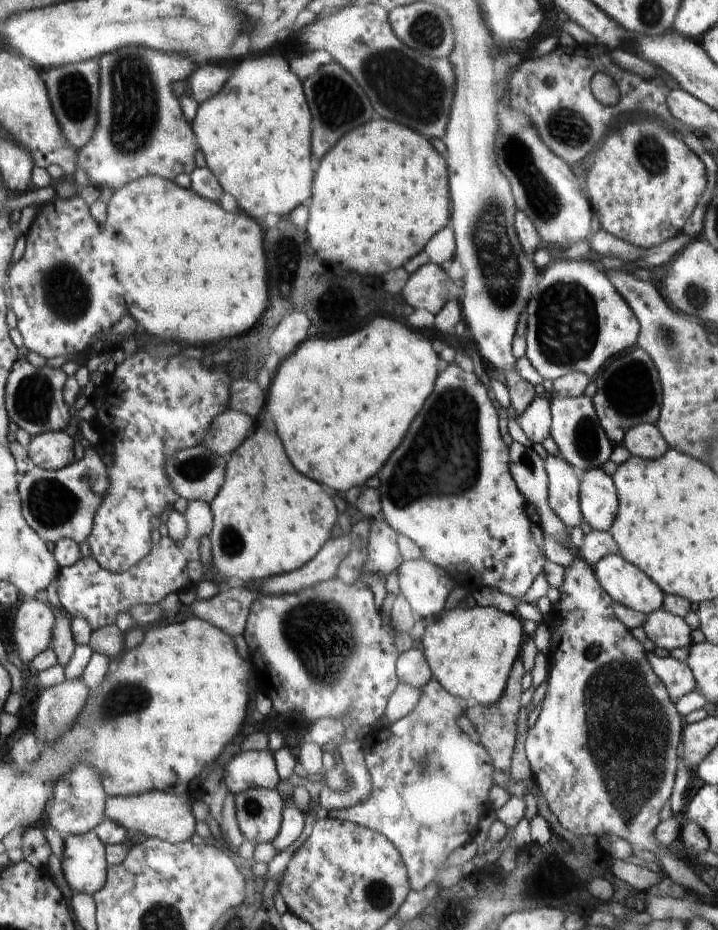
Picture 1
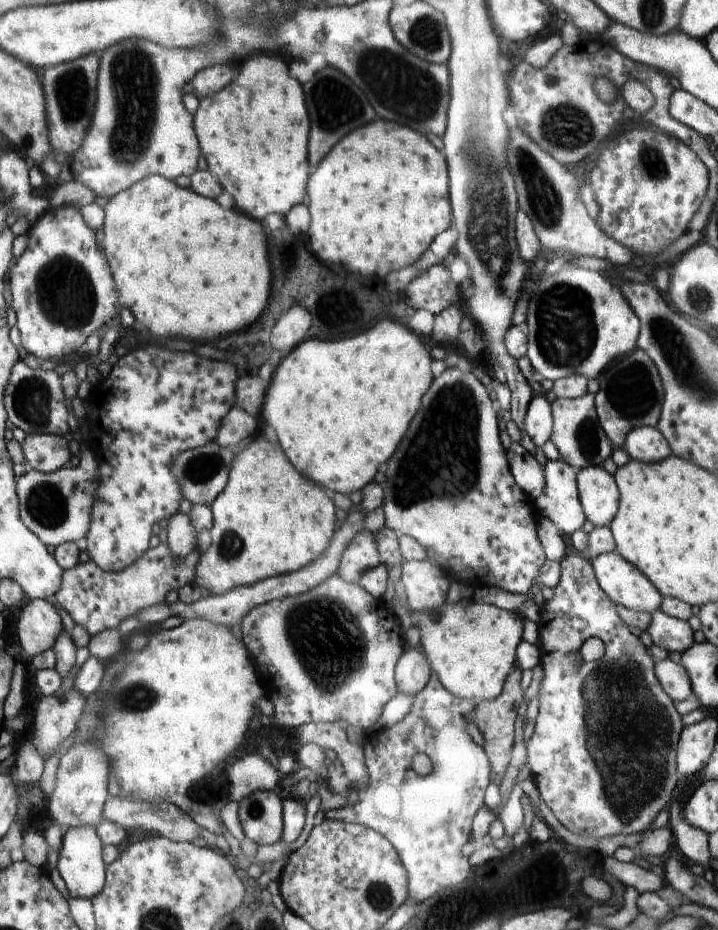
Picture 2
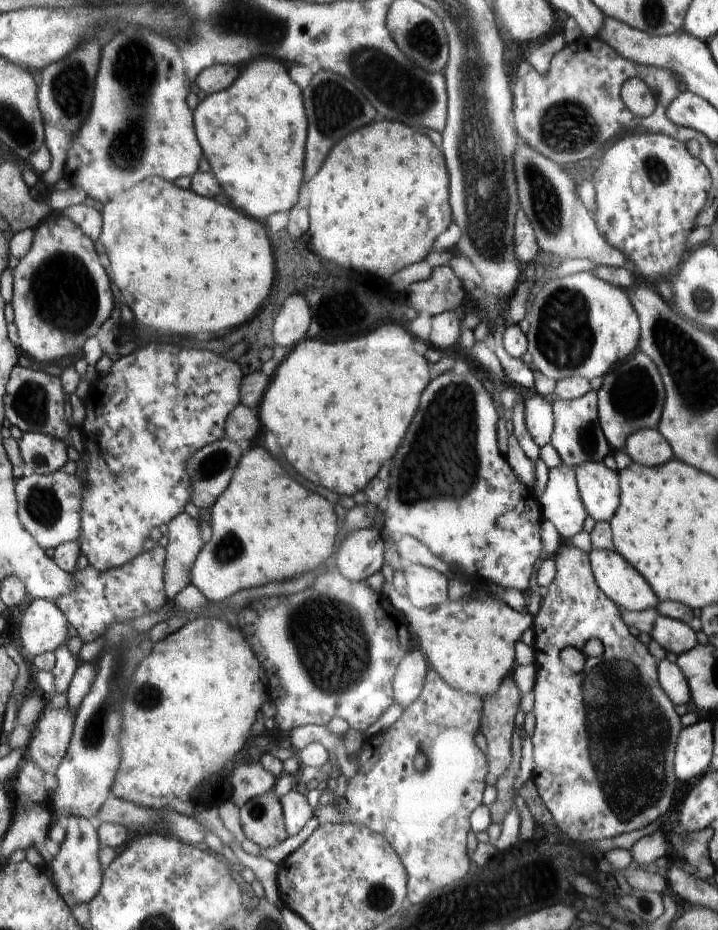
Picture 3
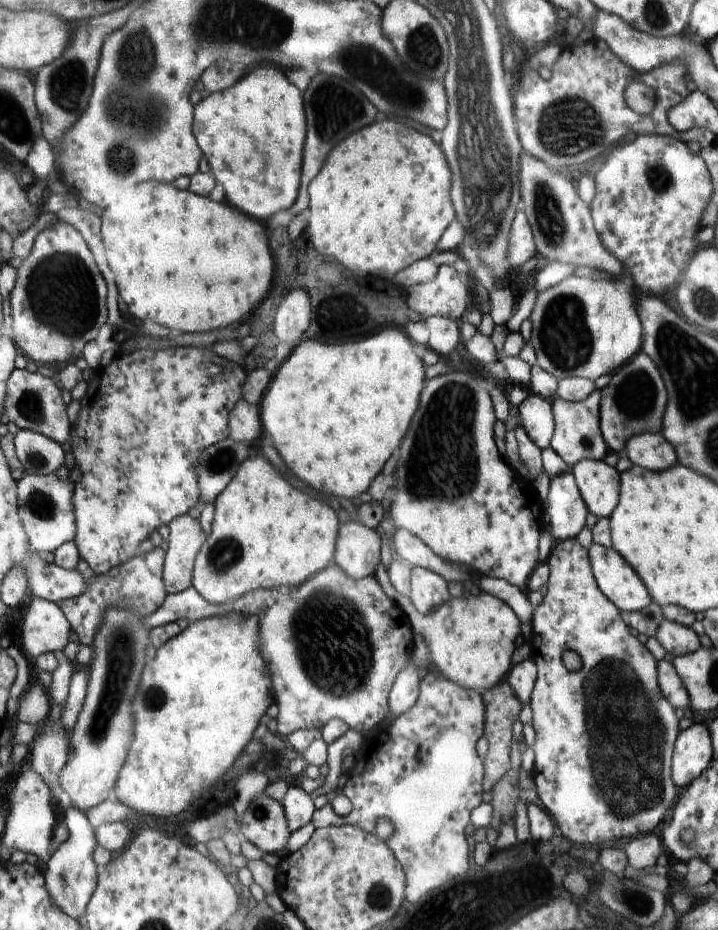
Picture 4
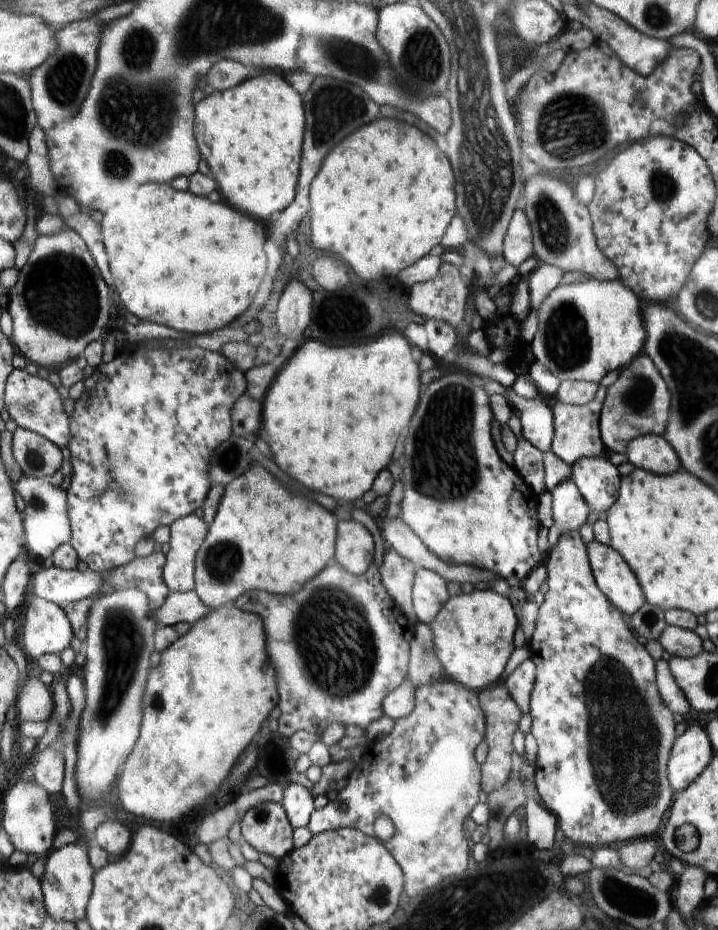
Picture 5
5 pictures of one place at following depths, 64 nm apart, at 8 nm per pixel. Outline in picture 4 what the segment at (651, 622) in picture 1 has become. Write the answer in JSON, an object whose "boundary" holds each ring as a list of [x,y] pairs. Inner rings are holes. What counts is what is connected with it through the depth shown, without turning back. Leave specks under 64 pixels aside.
{"boundary":[[[666,619],[660,622],[655,637],[665,652],[675,657],[695,653],[701,648],[699,635],[692,627],[682,626],[680,623]]]}

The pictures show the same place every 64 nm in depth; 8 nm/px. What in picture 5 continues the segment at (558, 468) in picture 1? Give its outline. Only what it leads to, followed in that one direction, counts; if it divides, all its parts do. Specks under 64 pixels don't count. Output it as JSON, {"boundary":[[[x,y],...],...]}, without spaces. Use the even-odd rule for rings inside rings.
{"boundary":[[[572,479],[560,482],[552,495],[552,518],[554,524],[549,528],[548,546],[554,548],[558,538],[568,530],[579,530],[588,520],[590,508]]]}

